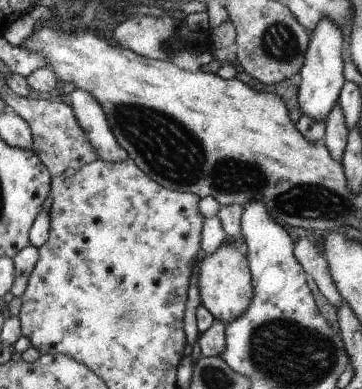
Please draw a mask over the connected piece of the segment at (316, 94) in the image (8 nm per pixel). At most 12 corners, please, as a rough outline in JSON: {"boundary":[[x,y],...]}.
{"boundary":[[322,18],[309,34],[298,104],[327,120],[343,85],[344,30]]}

